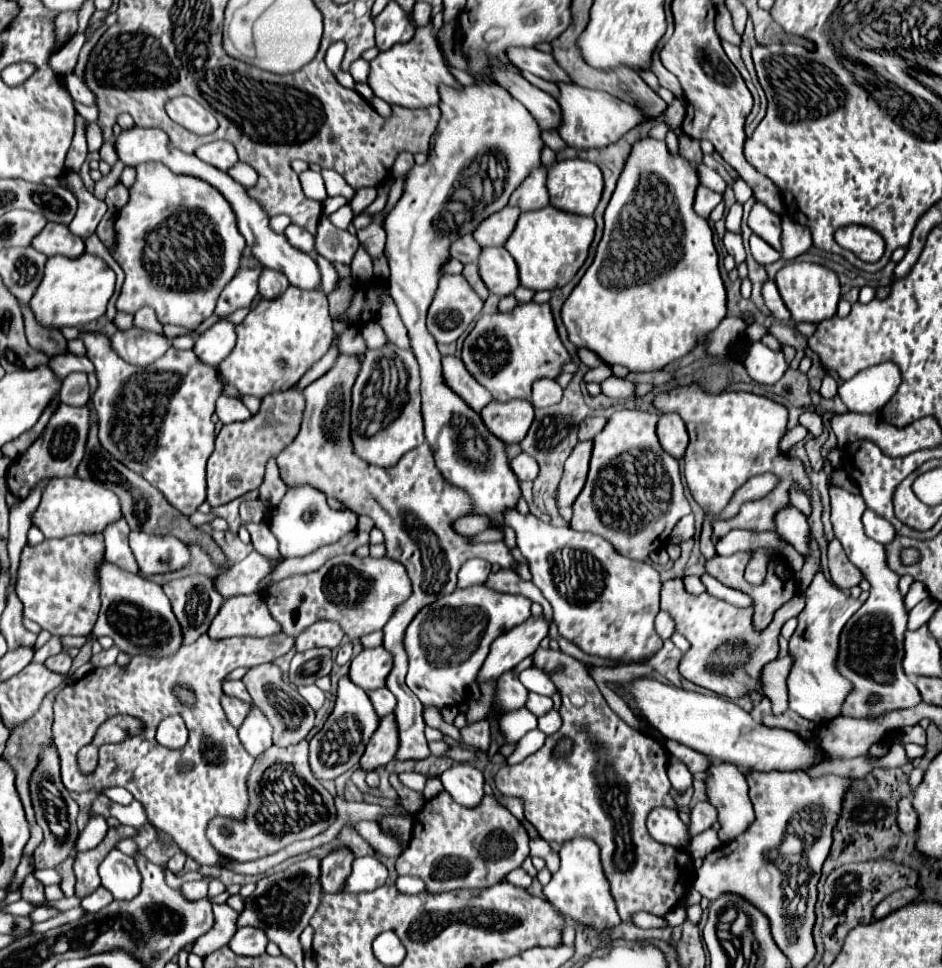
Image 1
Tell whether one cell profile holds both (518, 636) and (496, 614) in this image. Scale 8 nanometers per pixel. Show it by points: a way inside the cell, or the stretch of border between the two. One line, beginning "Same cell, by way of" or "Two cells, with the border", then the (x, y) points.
Two cells, with the border (476, 682), (478, 672), (482, 670), (482, 664), (486, 662), (486, 658), (490, 653), (491, 643), (498, 639), (499, 635), (524, 623), (532, 615)

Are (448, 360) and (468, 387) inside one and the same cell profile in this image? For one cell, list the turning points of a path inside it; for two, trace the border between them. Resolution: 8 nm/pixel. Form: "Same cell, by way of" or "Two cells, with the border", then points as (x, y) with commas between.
Same cell, by way of (456, 378)

